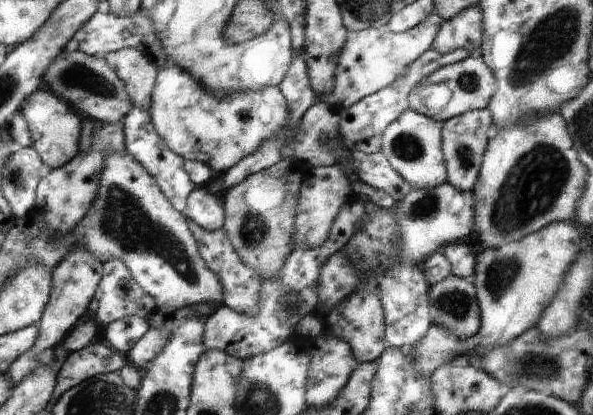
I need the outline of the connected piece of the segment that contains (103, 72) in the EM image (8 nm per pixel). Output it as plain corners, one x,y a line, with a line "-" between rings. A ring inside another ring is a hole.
65,50
64,53
57,55
50,65
45,75
45,83
56,96
65,100
80,117
85,119
98,119
107,124
120,124
134,108
125,83
110,67
110,63
104,56
91,56
83,51

